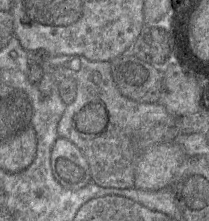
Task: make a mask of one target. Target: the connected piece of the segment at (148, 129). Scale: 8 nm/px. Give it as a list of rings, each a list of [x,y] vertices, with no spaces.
[[[35,51],[28,53],[31,54],[31,62],[39,63],[42,66],[44,73],[51,73],[55,75],[58,79],[58,82],[59,78],[73,78],[77,83],[76,98],[72,103],[66,106],[66,109],[58,124],[58,135],[59,137],[64,137],[70,140],[82,151],[90,167],[92,182],[105,188],[118,188],[118,189],[134,188],[135,167],[139,156],[143,154],[147,149],[157,144],[175,141],[175,138],[179,134],[179,130],[177,128],[177,117],[171,114],[160,103],[137,102],[122,95],[114,82],[110,61],[90,61],[87,58],[78,55],[49,55],[47,52],[43,51]]]

